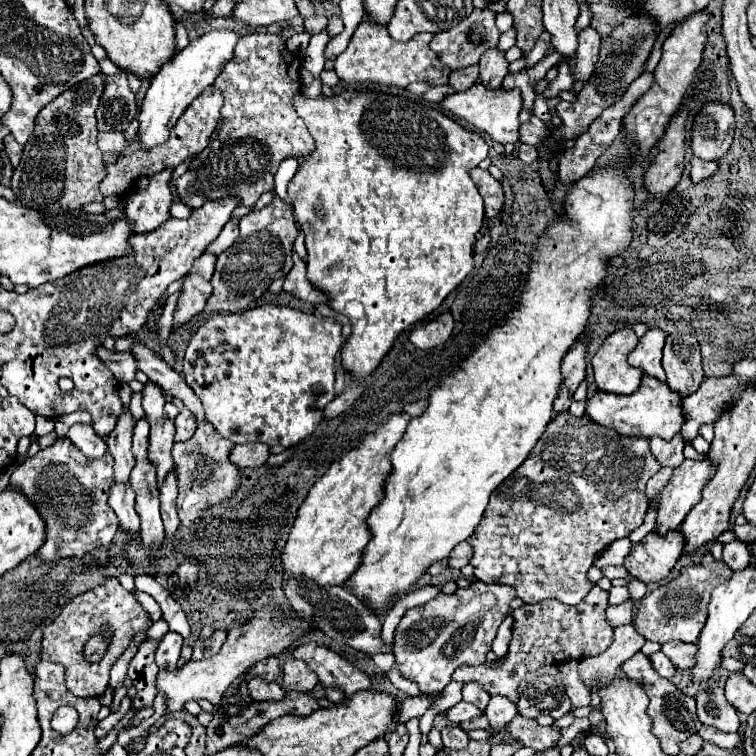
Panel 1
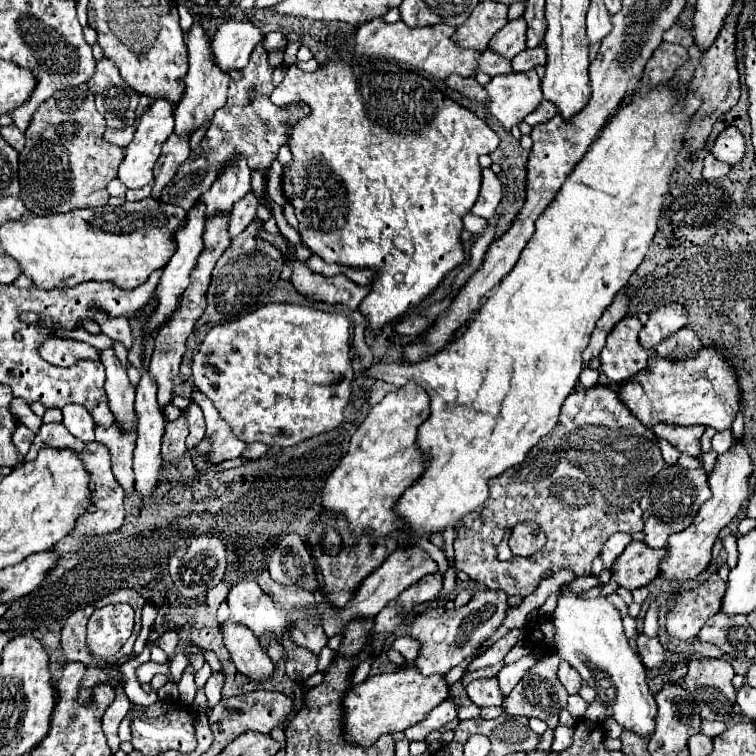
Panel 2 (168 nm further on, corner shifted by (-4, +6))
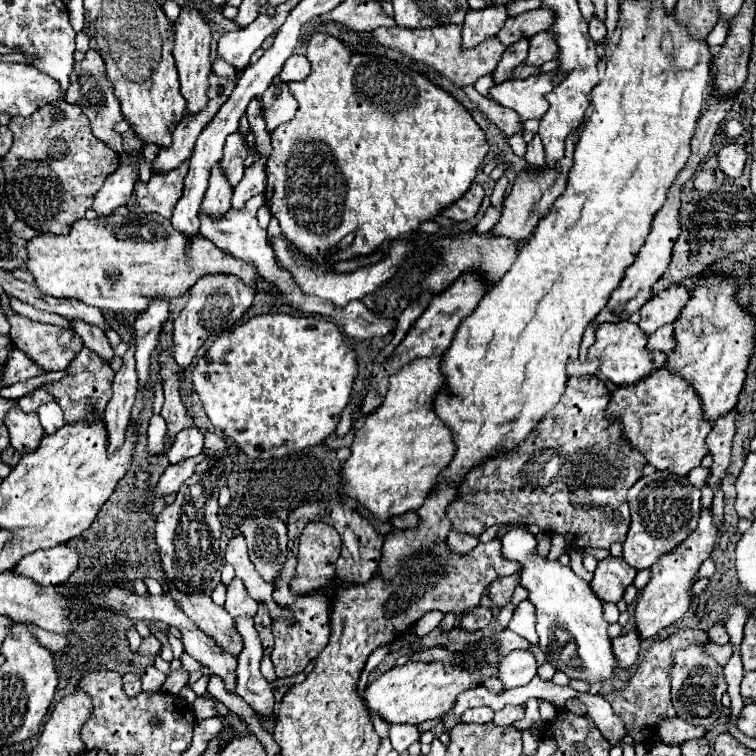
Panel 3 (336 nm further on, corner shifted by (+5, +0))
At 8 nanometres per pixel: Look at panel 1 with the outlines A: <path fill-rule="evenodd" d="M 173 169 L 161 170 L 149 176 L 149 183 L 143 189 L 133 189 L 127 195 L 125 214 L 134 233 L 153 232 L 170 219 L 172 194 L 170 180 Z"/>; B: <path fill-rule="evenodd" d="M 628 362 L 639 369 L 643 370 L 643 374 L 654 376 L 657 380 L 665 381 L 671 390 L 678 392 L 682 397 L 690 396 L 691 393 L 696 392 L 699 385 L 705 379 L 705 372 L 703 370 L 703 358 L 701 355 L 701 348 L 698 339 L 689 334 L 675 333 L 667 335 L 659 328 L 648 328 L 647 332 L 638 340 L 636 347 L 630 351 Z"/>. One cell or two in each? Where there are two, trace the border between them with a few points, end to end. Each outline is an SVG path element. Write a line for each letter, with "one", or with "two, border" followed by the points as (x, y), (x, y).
A: one
B: two, border (667, 335), (660, 360), (665, 373), (665, 381)

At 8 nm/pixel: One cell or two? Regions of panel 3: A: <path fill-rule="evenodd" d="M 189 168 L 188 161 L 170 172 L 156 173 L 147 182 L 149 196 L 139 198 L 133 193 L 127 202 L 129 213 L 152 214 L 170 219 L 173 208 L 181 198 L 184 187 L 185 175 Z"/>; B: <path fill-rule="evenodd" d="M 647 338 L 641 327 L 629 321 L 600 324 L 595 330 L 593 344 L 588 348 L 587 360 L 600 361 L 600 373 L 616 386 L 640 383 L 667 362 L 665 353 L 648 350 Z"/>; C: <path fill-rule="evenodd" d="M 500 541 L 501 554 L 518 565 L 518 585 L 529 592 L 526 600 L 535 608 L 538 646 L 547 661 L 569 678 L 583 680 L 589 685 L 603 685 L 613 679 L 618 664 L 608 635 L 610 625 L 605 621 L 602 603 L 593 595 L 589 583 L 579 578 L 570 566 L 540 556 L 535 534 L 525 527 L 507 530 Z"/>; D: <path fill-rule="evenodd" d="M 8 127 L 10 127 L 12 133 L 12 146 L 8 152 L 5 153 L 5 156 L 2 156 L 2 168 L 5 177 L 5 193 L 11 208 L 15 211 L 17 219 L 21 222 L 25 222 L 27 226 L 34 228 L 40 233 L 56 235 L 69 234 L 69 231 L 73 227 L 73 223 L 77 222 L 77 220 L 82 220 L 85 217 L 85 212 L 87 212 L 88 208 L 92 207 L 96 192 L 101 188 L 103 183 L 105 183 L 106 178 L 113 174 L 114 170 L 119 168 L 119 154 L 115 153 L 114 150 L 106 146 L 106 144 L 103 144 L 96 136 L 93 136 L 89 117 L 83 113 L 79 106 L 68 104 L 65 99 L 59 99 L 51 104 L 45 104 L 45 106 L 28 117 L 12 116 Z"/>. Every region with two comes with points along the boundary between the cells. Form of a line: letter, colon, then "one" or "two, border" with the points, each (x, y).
A: one
B: one
C: one
D: one

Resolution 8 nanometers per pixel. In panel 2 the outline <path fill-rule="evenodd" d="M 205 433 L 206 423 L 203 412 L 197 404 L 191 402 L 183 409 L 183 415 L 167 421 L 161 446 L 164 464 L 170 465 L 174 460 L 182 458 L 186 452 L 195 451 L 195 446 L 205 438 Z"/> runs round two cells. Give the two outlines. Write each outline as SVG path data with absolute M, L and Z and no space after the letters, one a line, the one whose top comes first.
M191 402L187 408L183 409L184 419L186 419L189 428L188 437L186 437L187 450L191 453L195 451L200 441L205 438L206 423L203 418L203 412L199 409L198 405Z
M184 415L167 421L161 446L161 457L164 464L170 465L174 460L182 458L186 452L189 452L185 444L188 434L189 428Z

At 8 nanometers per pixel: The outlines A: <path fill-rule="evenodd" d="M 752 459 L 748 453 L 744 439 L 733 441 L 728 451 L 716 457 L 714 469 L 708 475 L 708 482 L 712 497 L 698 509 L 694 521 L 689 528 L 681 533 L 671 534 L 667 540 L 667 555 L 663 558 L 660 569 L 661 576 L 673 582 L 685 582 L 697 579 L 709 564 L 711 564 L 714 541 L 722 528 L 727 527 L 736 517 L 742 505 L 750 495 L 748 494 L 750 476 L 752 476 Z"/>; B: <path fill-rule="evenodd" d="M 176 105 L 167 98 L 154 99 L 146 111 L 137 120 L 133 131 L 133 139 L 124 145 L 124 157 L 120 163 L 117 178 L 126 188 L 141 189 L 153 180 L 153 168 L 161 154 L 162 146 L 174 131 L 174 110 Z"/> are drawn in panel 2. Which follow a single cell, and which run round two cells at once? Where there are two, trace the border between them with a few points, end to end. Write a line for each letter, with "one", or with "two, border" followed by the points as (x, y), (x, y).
A: one
B: one

